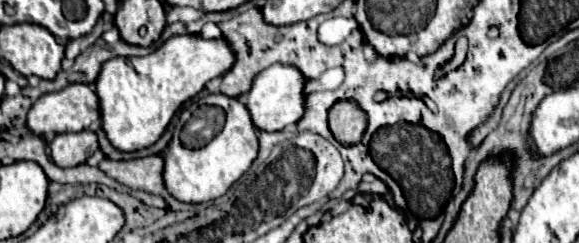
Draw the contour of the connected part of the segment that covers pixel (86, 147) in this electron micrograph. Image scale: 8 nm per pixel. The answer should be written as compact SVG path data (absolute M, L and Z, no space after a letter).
M93 130L65 132L55 136L49 148L51 148L51 160L57 166L67 168L67 166L83 164L99 148L99 142Z

